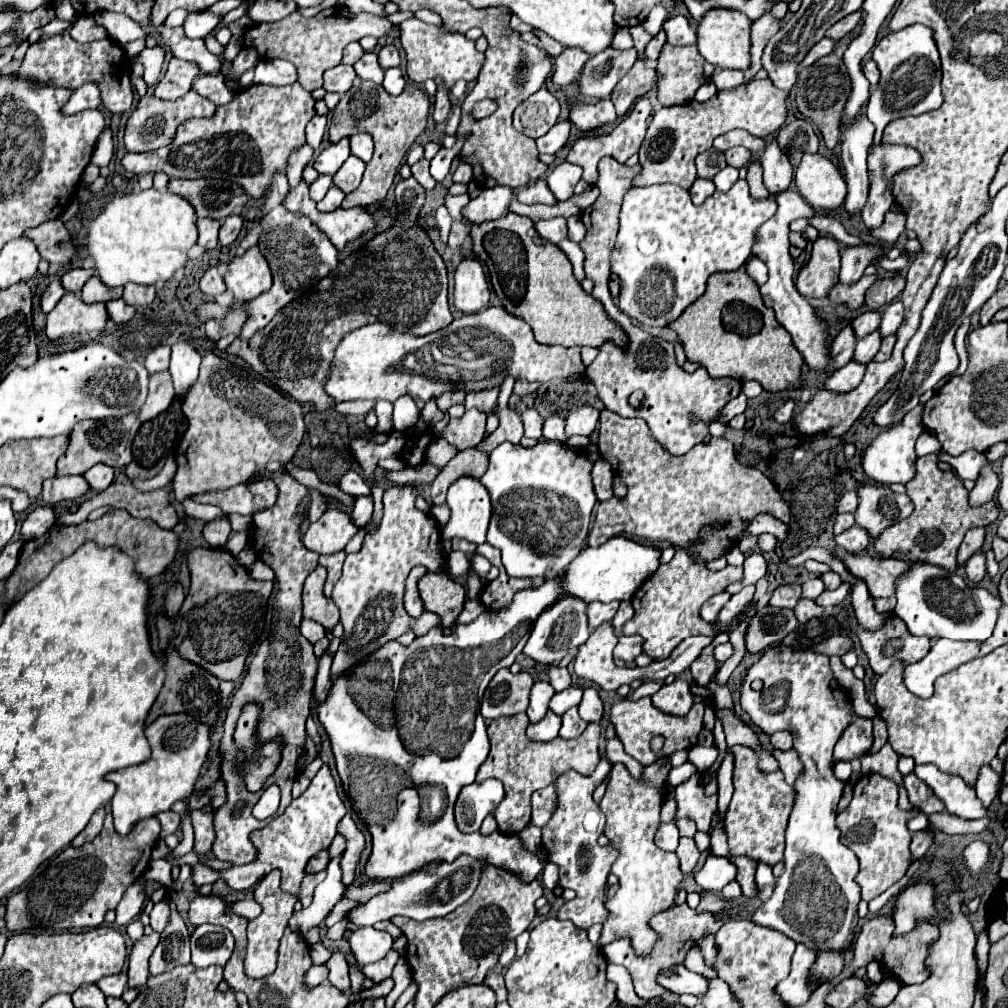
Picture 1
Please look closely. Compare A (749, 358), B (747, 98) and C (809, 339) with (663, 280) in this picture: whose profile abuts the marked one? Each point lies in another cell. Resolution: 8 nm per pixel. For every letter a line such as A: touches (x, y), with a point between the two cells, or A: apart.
A: touches (705, 288)
B: touches (664, 183)
C: touches (764, 223)

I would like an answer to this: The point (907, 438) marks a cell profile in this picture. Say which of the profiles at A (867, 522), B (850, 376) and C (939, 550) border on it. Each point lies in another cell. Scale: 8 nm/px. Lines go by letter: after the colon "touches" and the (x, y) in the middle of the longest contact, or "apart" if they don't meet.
A: touches (880, 484)
B: apart
C: touches (915, 472)

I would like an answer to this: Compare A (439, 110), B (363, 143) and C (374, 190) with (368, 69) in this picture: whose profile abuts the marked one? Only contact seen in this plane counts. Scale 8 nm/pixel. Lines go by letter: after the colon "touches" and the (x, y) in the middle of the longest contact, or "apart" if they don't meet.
A: apart
B: apart
C: touches (369, 80)

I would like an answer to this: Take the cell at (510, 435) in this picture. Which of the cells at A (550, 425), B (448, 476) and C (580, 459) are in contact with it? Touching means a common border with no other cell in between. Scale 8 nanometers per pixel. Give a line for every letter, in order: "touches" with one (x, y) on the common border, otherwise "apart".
A: apart
B: touches (481, 450)
C: touches (502, 443)

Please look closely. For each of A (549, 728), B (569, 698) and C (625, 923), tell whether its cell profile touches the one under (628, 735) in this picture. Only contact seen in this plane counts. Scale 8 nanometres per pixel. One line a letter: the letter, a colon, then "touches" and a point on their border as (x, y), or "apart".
A: apart
B: apart
C: touches (656, 759)

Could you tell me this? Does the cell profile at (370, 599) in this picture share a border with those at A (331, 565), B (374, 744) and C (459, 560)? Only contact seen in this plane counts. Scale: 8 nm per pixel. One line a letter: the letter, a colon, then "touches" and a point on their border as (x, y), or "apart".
A: touches (339, 576)
B: touches (364, 659)
C: touches (445, 564)

